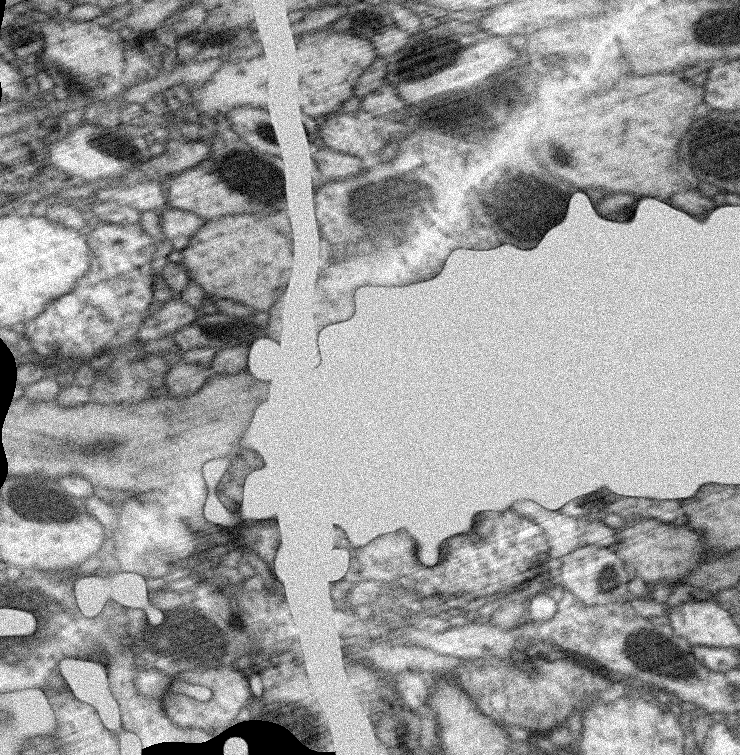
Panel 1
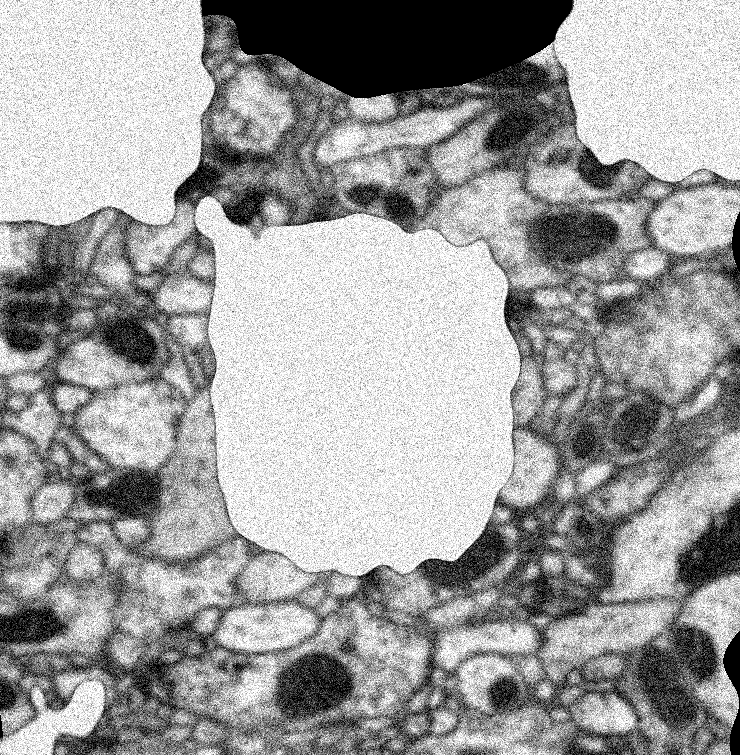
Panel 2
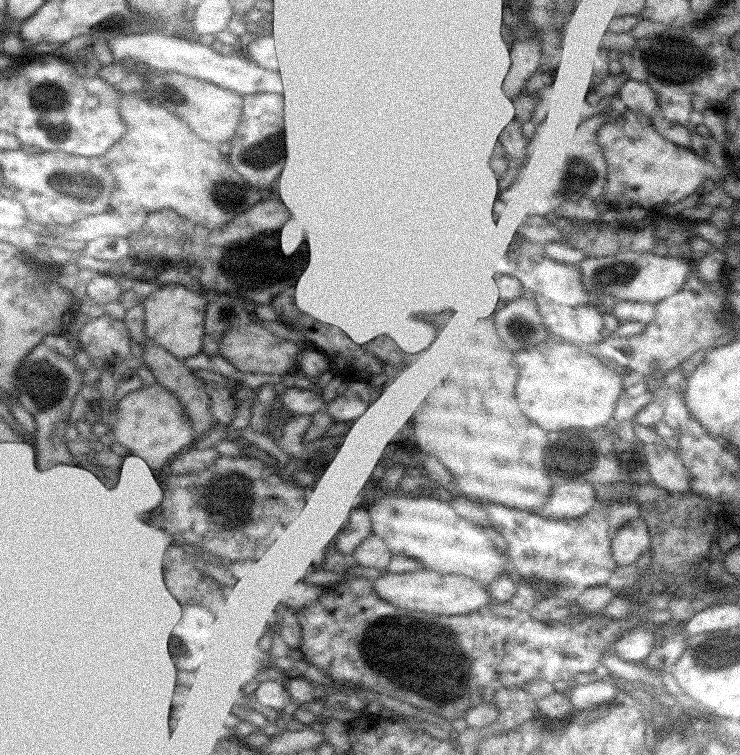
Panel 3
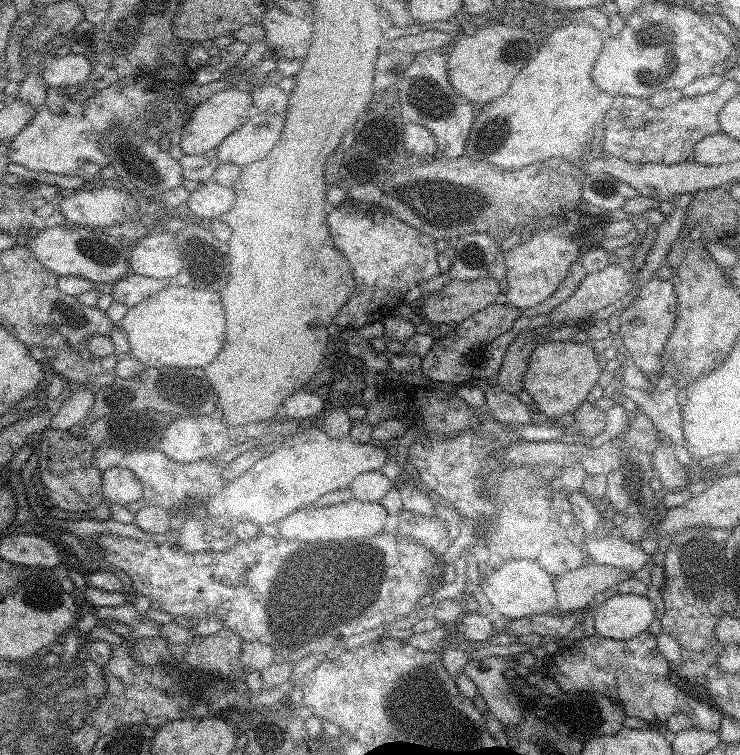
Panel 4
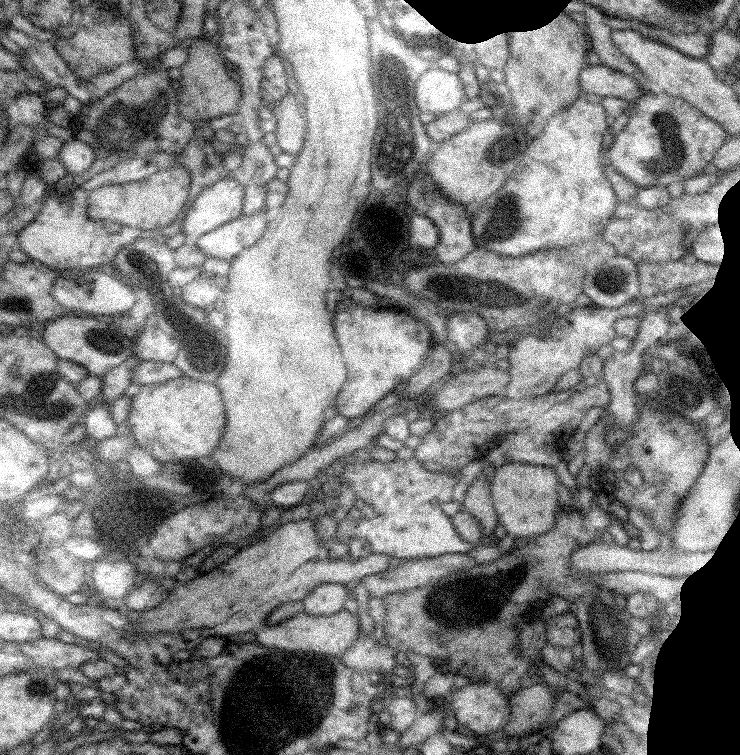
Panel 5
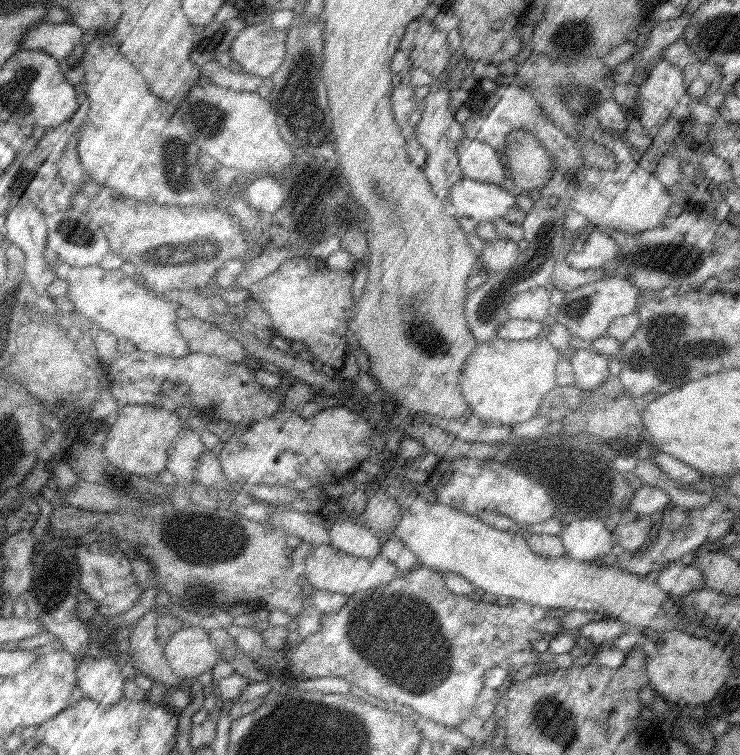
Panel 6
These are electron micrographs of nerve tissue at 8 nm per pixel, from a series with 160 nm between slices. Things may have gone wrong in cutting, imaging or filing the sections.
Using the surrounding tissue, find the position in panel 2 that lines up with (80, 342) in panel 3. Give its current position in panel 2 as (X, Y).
(594, 391)

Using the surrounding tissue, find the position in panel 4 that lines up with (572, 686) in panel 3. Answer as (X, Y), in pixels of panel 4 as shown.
(176, 618)

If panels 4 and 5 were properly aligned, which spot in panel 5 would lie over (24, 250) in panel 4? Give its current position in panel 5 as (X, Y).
(18, 333)

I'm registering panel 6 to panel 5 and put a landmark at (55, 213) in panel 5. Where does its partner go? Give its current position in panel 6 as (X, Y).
(643, 168)

